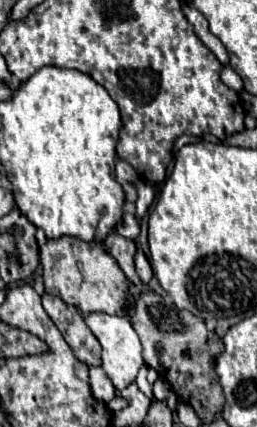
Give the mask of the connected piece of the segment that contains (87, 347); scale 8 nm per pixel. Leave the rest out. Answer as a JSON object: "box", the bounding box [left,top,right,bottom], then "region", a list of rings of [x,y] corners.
{"box":[41,293,102,366],"region":[[[45,293],[41,296],[41,300],[44,310],[48,312],[48,316],[54,320],[54,324],[62,332],[74,356],[86,366],[100,366],[102,360],[100,360],[98,340],[90,332],[90,328],[84,324],[78,308],[62,302],[58,296],[52,296],[52,294]]]}

